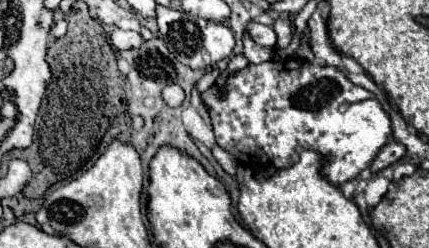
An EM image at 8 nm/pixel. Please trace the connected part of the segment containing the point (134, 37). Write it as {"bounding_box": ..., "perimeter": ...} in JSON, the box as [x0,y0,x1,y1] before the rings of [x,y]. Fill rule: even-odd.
{"bounding_box":[111,30,143,50],"perimeter":[[[113,30],[111,42],[117,50],[129,50],[129,48],[139,48],[143,44],[143,38],[139,32],[127,32],[127,30]]]}

